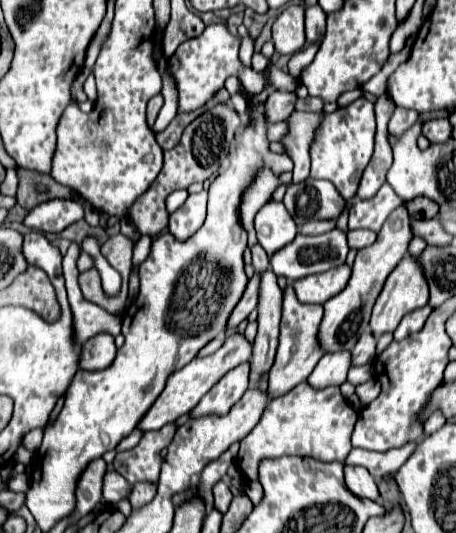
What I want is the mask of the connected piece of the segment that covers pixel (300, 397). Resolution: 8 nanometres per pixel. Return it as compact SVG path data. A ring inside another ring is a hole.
M301 382L295 386L295 390L289 390L287 394L271 400L271 404L265 408L263 418L259 424L241 440L239 448L239 466L247 480L251 480L245 486L245 494L253 500L253 504L261 502L263 490L257 482L257 466L263 458L279 458L285 454L295 456L311 456L321 462L333 462L347 458L351 452L351 430L357 422L357 410L349 406L349 402L341 396L339 386L329 388L313 388L309 382Z

